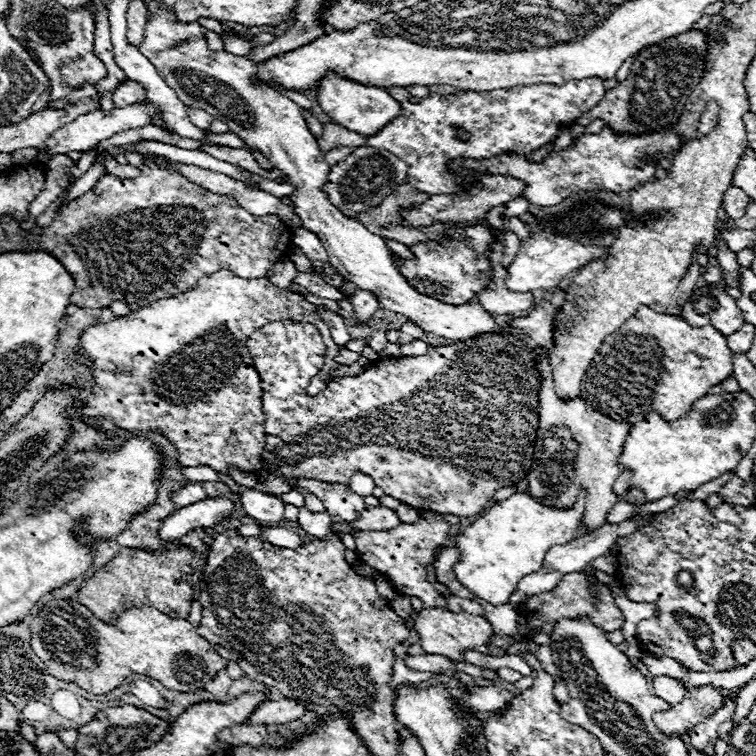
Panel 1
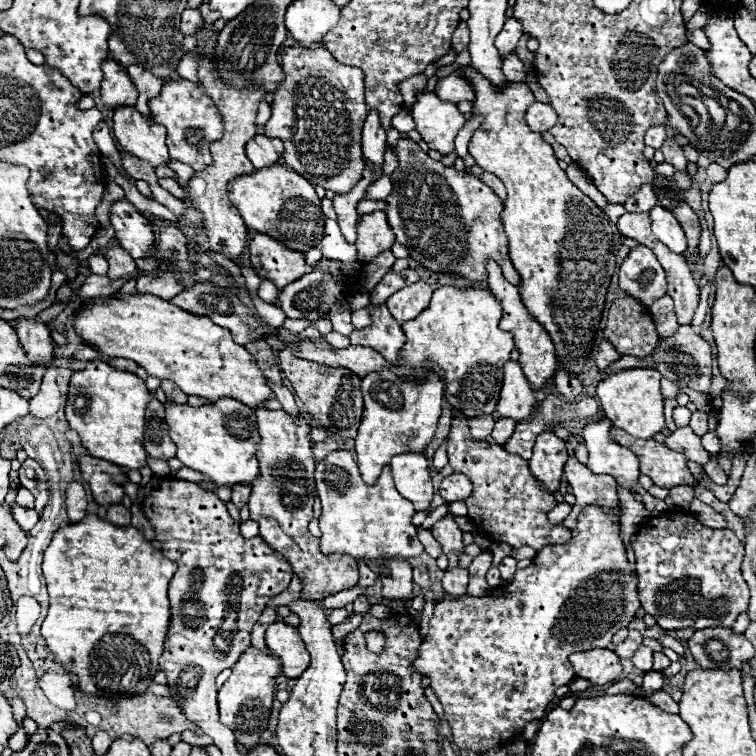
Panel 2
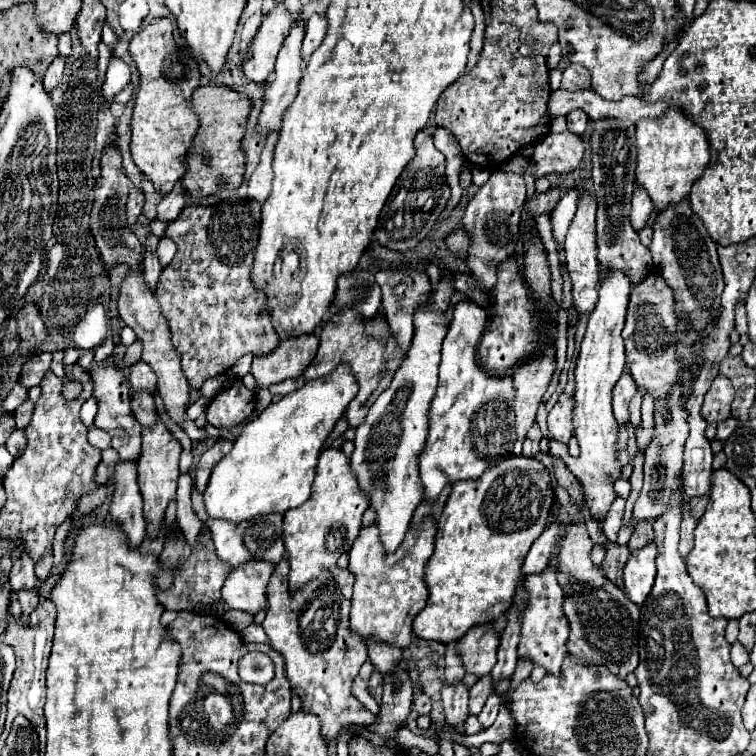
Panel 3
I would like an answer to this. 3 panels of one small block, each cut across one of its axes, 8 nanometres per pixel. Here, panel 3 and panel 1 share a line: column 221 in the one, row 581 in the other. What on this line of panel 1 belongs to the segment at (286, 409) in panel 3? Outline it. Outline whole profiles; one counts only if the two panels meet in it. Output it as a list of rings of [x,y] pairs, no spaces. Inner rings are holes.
[[[580,490],[578,500],[570,508],[558,510],[542,504],[528,492],[516,492],[492,504],[490,510],[466,526],[456,540],[456,546],[462,550],[462,560],[454,566],[456,578],[478,598],[490,604],[506,604],[520,578],[542,568],[544,556],[552,546],[578,538],[584,518],[584,500],[586,490]]]

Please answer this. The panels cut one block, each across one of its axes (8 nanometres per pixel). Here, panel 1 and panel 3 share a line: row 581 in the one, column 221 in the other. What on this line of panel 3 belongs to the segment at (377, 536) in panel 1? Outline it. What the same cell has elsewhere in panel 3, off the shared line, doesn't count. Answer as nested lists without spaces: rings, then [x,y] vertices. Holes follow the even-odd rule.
[[[234,380],[232,386],[218,392],[208,408],[206,408],[206,420],[212,426],[232,428],[242,422],[246,422],[256,406],[256,392],[246,388],[242,380]]]

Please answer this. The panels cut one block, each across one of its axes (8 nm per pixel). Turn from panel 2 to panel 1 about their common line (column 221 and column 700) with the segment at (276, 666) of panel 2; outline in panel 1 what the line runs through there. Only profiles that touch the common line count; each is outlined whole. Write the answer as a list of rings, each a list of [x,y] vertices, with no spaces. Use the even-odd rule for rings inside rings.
[[[688,688],[684,700],[672,706],[668,712],[656,712],[654,722],[658,730],[670,734],[686,734],[690,726],[704,720],[710,712],[724,704],[724,690],[720,688]]]

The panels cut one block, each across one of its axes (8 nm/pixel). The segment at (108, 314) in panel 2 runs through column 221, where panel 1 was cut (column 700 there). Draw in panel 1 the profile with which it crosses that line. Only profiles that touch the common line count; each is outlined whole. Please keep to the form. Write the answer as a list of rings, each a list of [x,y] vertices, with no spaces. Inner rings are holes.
[[[640,306],[634,318],[604,338],[582,380],[582,398],[586,398],[586,402],[590,402],[590,406],[598,408],[602,414],[630,424],[642,420],[652,410],[660,412],[666,420],[676,420],[682,418],[698,398],[706,396],[708,388],[720,384],[728,376],[732,376],[732,352],[726,336],[714,330],[714,326],[690,326],[680,316],[660,314]]]

